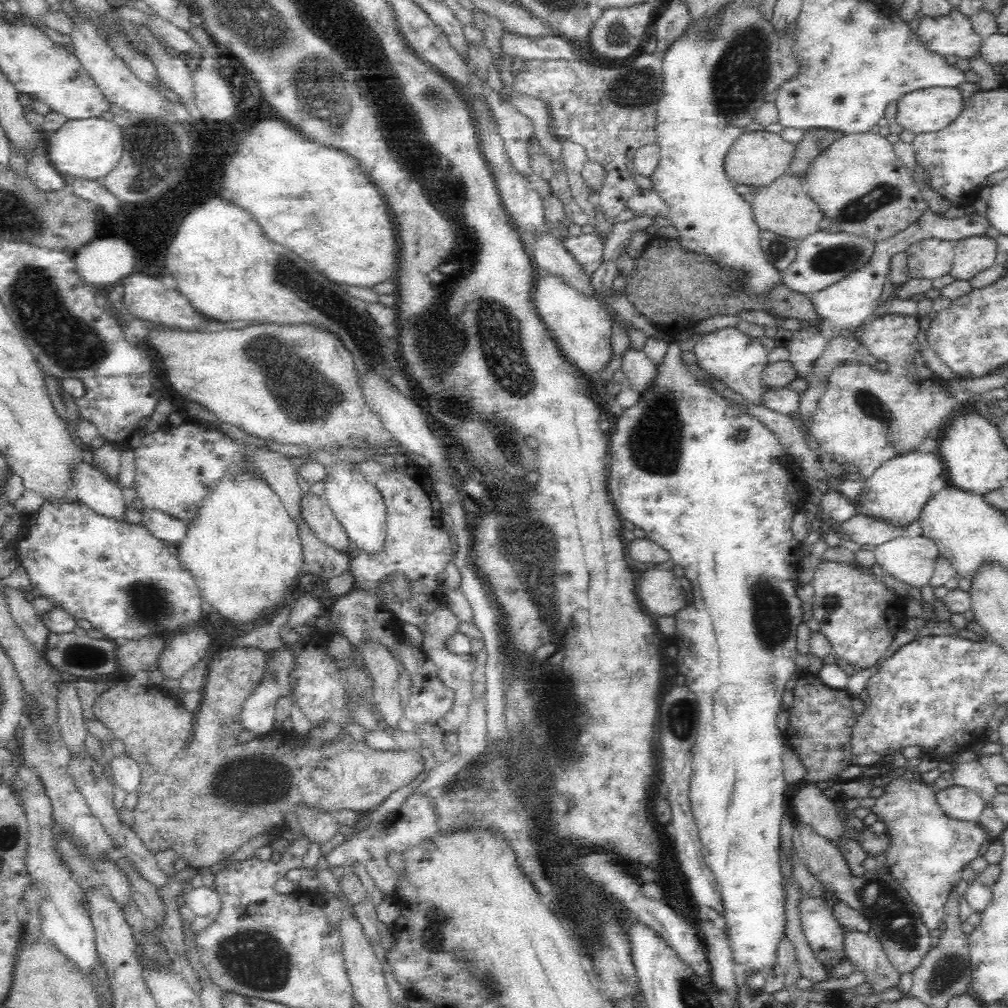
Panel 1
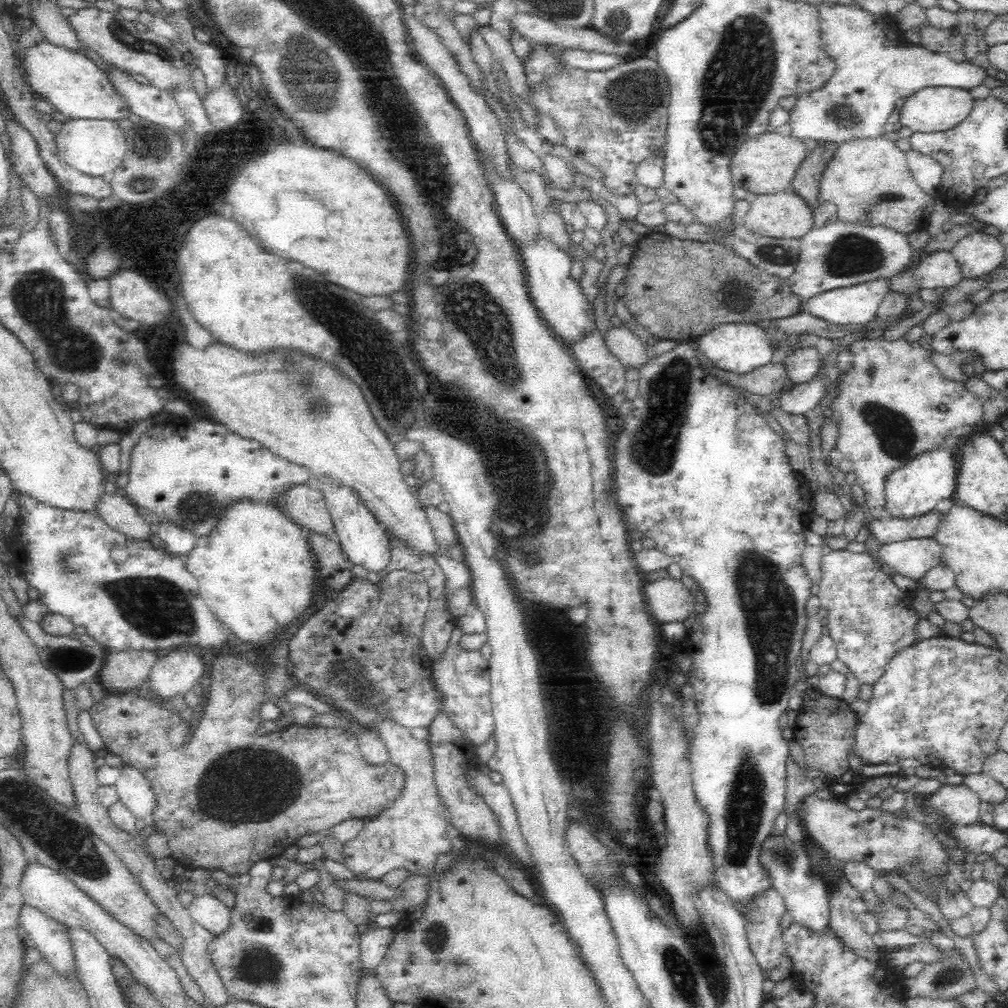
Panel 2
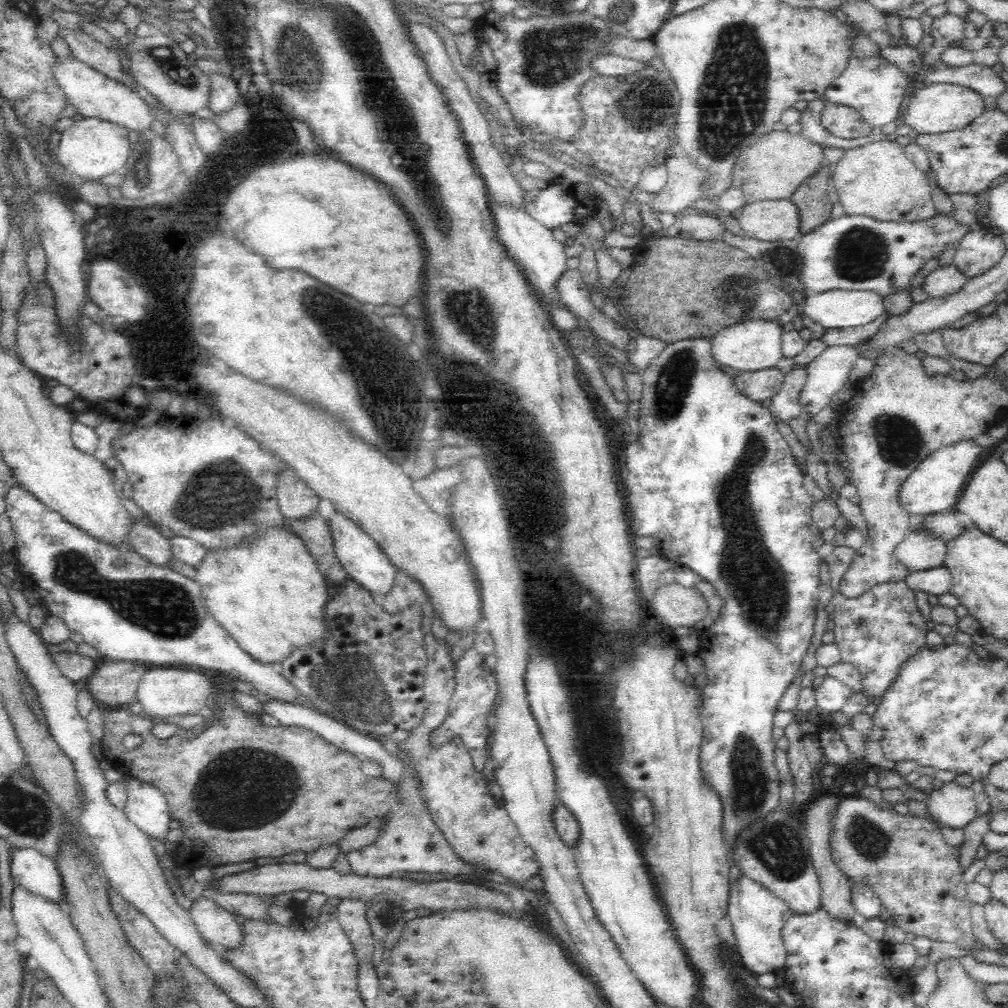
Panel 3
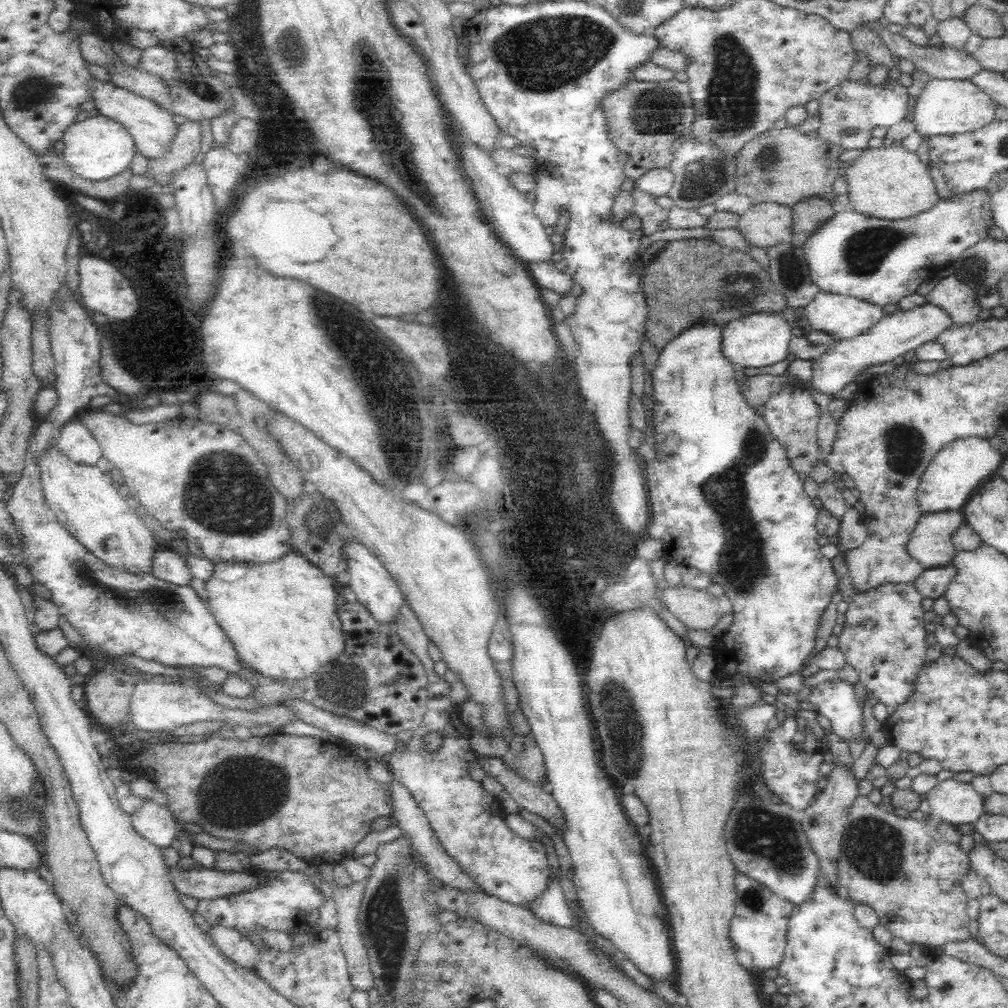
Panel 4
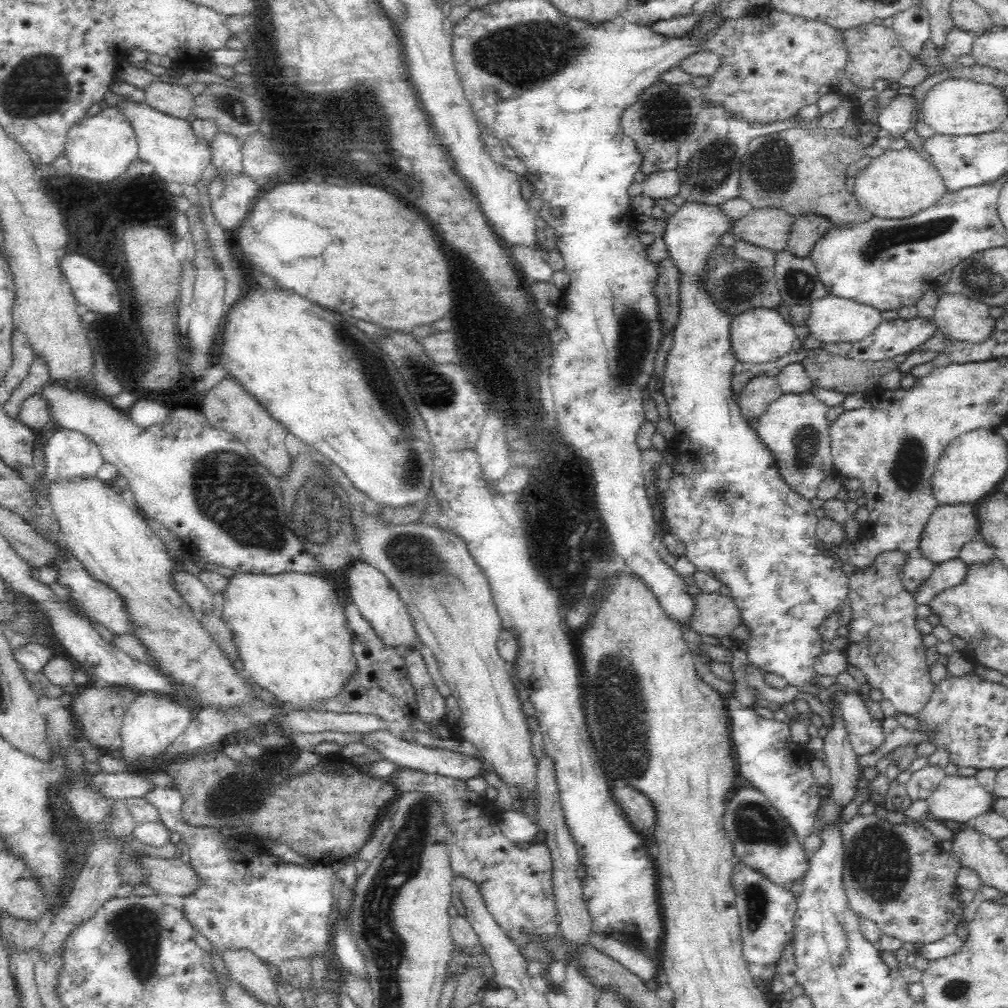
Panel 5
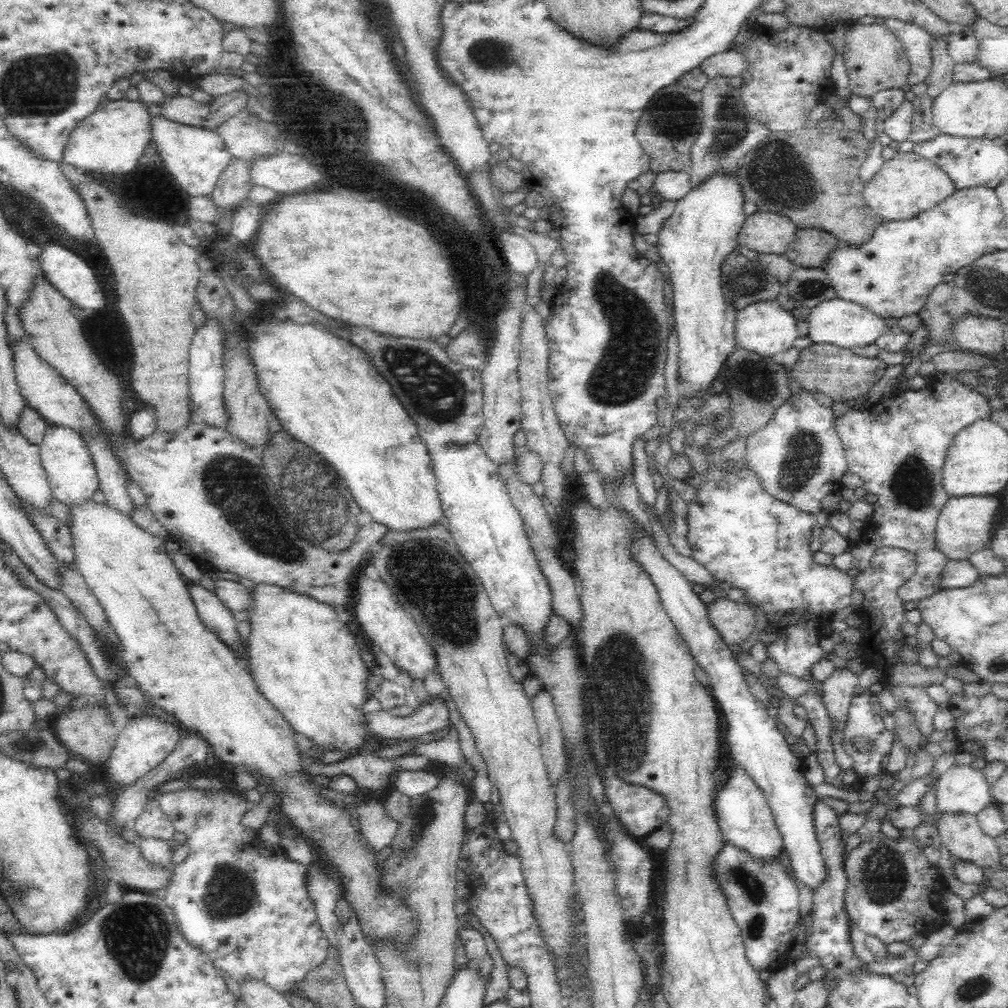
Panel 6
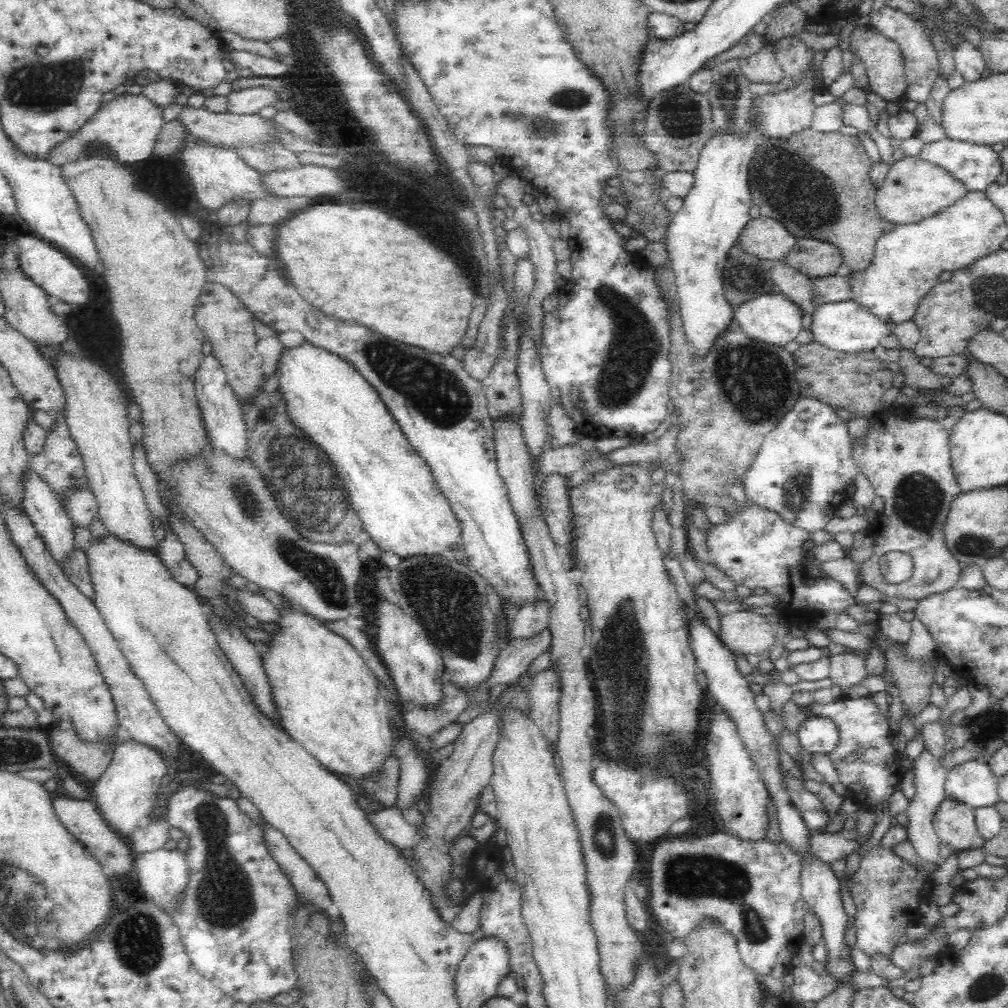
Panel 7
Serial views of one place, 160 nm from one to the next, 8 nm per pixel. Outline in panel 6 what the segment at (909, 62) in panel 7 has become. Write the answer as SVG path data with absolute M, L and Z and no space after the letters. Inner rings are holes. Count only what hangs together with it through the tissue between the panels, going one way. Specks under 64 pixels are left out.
M886 20L884 24L900 40L911 68L907 82L911 86L924 82L931 72L931 35L922 26L908 21Z

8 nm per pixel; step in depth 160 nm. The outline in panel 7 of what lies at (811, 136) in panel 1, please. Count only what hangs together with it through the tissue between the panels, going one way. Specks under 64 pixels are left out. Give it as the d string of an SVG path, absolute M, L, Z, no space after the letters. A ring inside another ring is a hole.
M797 238L796 244L786 253L786 262L799 269L810 279L814 277L828 276L840 271L843 264L843 256L838 245L834 243L818 240L818 238Z

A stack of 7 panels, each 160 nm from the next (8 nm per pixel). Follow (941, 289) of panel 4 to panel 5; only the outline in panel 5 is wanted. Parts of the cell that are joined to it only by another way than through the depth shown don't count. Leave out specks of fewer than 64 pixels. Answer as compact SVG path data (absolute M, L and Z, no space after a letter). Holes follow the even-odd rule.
M948 288L939 294L932 318L938 332L968 342L984 340L995 328L995 319L990 316L988 304L964 293L952 293Z

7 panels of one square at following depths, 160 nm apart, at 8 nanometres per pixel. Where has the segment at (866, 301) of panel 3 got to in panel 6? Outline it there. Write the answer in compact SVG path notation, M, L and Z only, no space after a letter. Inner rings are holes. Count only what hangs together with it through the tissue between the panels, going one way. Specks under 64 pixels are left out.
M834 297L819 302L805 316L809 328L807 336L813 343L830 343L844 348L869 345L886 330L885 318L882 318L865 306Z

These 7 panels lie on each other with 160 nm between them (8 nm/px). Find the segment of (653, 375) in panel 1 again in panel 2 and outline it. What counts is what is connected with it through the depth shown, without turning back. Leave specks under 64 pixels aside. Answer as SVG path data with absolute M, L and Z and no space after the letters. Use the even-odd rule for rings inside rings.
M624 324L610 327L603 339L610 352L625 369L640 370L650 362L646 344L642 343Z

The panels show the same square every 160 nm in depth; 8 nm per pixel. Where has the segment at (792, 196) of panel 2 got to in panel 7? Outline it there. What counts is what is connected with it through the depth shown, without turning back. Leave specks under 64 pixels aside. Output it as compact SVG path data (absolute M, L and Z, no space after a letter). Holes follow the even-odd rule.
M772 217L750 219L742 229L738 246L760 260L780 260L796 244L796 234Z

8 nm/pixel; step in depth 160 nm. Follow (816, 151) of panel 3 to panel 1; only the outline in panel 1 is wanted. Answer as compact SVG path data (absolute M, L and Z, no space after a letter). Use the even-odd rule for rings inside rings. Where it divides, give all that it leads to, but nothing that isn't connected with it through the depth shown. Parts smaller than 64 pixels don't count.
M767 130L744 131L725 154L723 167L727 178L734 184L748 184L758 188L770 186L788 170L794 149L795 145L785 141L778 133Z

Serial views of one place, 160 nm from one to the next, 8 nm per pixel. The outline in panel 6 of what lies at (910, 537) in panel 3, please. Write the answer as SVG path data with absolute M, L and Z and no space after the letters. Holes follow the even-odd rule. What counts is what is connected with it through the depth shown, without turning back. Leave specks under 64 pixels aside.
M1000 495L950 497L937 518L934 534L936 550L947 560L967 559L971 552L987 546L1001 509Z

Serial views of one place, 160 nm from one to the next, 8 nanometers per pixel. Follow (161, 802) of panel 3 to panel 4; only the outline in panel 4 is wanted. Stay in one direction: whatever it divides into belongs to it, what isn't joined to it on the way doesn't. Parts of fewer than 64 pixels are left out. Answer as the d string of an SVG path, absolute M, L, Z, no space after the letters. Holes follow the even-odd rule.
M143 798L142 804L131 814L131 821L136 832L158 848L170 848L176 838L177 818L156 799Z

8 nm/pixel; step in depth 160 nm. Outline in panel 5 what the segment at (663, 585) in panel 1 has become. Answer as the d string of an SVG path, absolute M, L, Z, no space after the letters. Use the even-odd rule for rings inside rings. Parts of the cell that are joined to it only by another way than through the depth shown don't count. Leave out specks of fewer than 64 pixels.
M716 591L691 595L692 610L687 625L698 635L737 637L741 620L737 604Z

